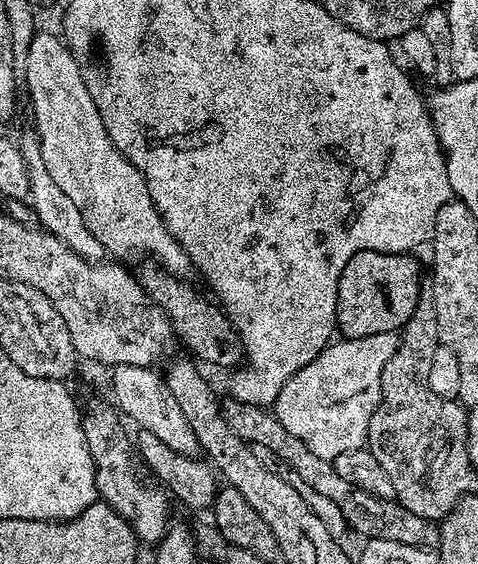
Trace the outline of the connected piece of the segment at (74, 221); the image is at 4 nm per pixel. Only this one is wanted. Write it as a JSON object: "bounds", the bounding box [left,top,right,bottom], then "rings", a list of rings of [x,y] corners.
{"bounds":[18,133,106,261],"rings":[[[28,133],[28,135],[22,136],[21,139],[18,139],[18,146],[28,170],[26,203],[27,206],[32,206],[32,211],[36,214],[35,222],[54,237],[58,237],[58,241],[65,243],[74,253],[78,253],[78,257],[93,261],[103,260],[106,252],[102,241],[98,241],[98,237],[94,237],[94,233],[90,233],[90,229],[86,229],[86,221],[82,221],[82,213],[78,213],[74,201],[70,201],[70,197],[66,197],[66,193],[62,193],[62,189],[58,189],[58,185],[54,185],[50,173],[46,170],[46,165],[42,162],[40,142],[36,139],[35,134]]]}

